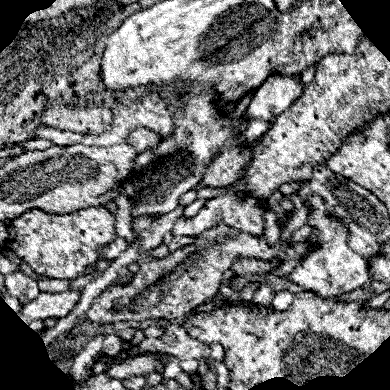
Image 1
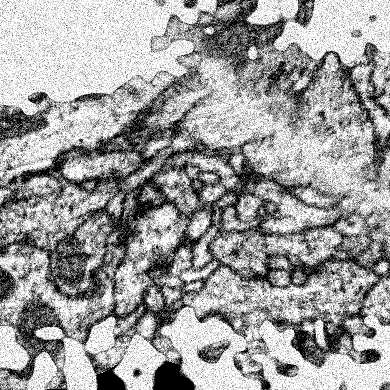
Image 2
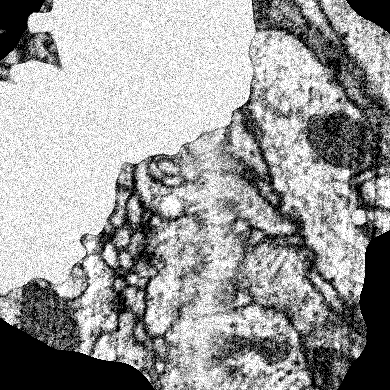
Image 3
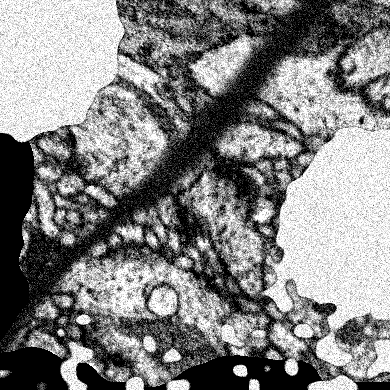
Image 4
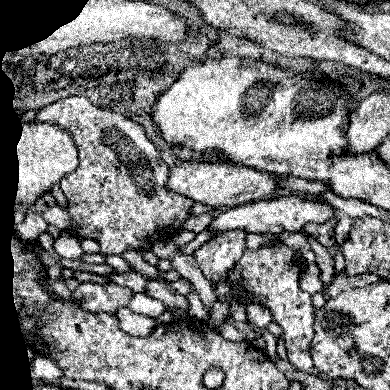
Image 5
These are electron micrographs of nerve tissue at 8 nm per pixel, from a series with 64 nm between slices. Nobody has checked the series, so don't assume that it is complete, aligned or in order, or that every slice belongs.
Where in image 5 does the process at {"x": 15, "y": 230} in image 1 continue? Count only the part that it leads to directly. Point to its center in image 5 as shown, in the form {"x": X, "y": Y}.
{"x": 118, "y": 196}

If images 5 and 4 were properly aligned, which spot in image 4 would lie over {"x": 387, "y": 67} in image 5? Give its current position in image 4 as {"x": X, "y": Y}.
{"x": 376, "y": 10}

